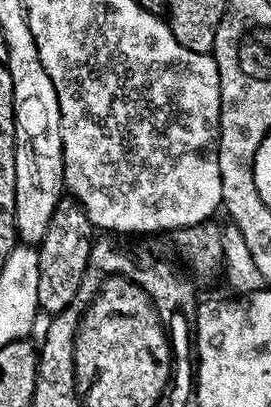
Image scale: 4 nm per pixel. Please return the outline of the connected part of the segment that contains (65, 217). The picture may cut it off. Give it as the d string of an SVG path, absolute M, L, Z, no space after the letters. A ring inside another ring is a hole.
M64 199L57 203L53 211L53 219L45 231L43 240L38 242L39 278L37 279L37 299L40 310L47 315L54 315L65 310L77 289L81 286L82 276L85 275L86 264L91 258L93 244L93 226L87 213L74 199Z

